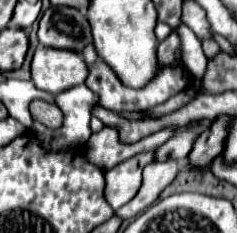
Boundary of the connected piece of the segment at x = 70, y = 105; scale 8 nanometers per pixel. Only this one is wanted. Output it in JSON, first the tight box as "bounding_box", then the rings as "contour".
{"bounding_box":[31,84,100,152],"contour":[[[84,84],[64,90],[54,98],[56,106],[64,114],[64,122],[56,130],[46,130],[42,124],[34,122],[31,131],[36,140],[40,140],[40,146],[50,152],[68,152],[82,148],[90,138],[90,118],[92,108],[100,106],[98,96],[86,88]]]}

